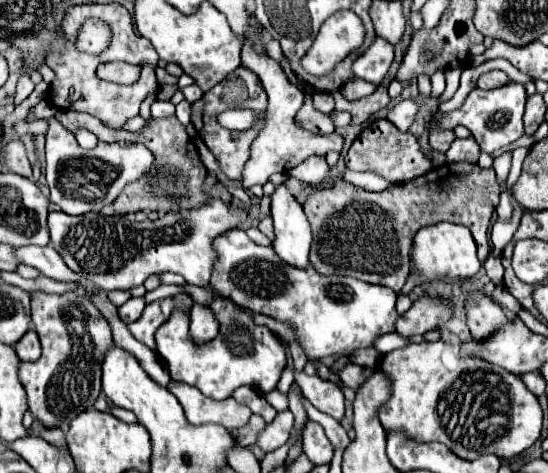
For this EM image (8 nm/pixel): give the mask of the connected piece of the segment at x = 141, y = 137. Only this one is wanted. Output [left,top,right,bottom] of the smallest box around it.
[56,110,232,214]

